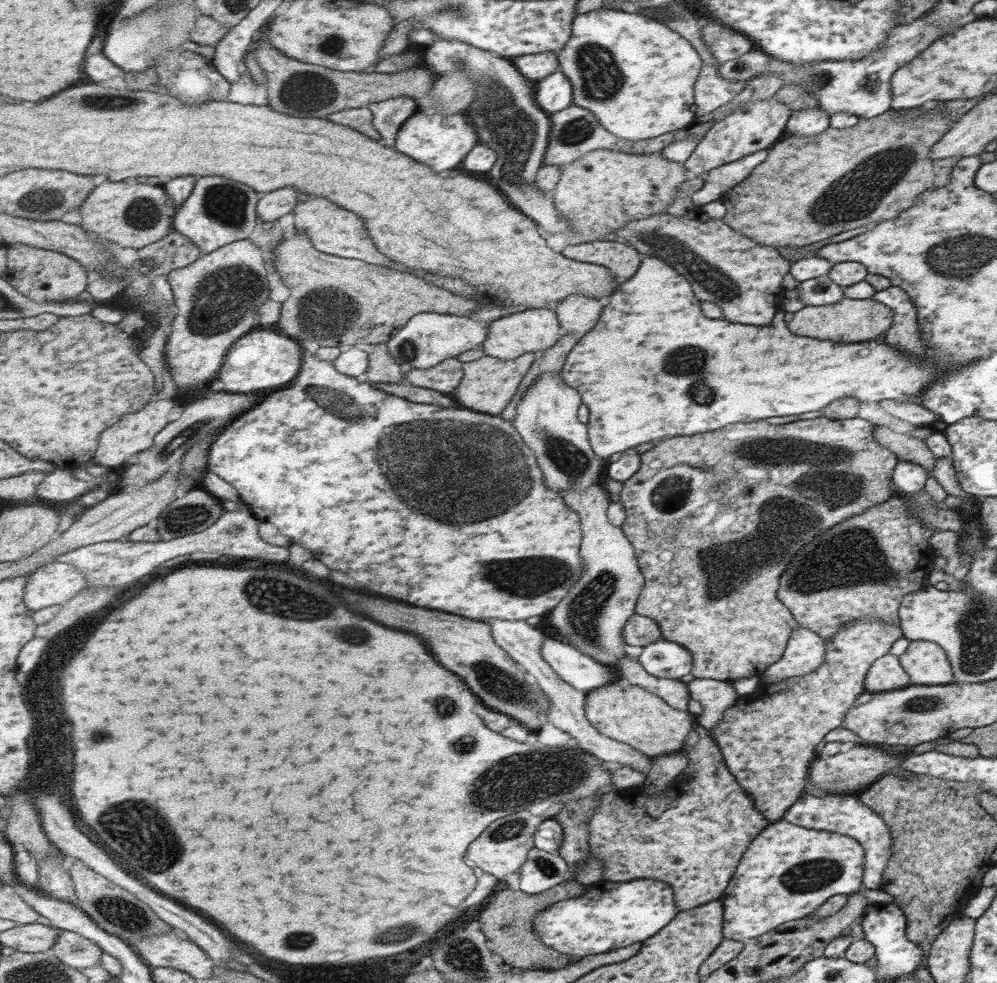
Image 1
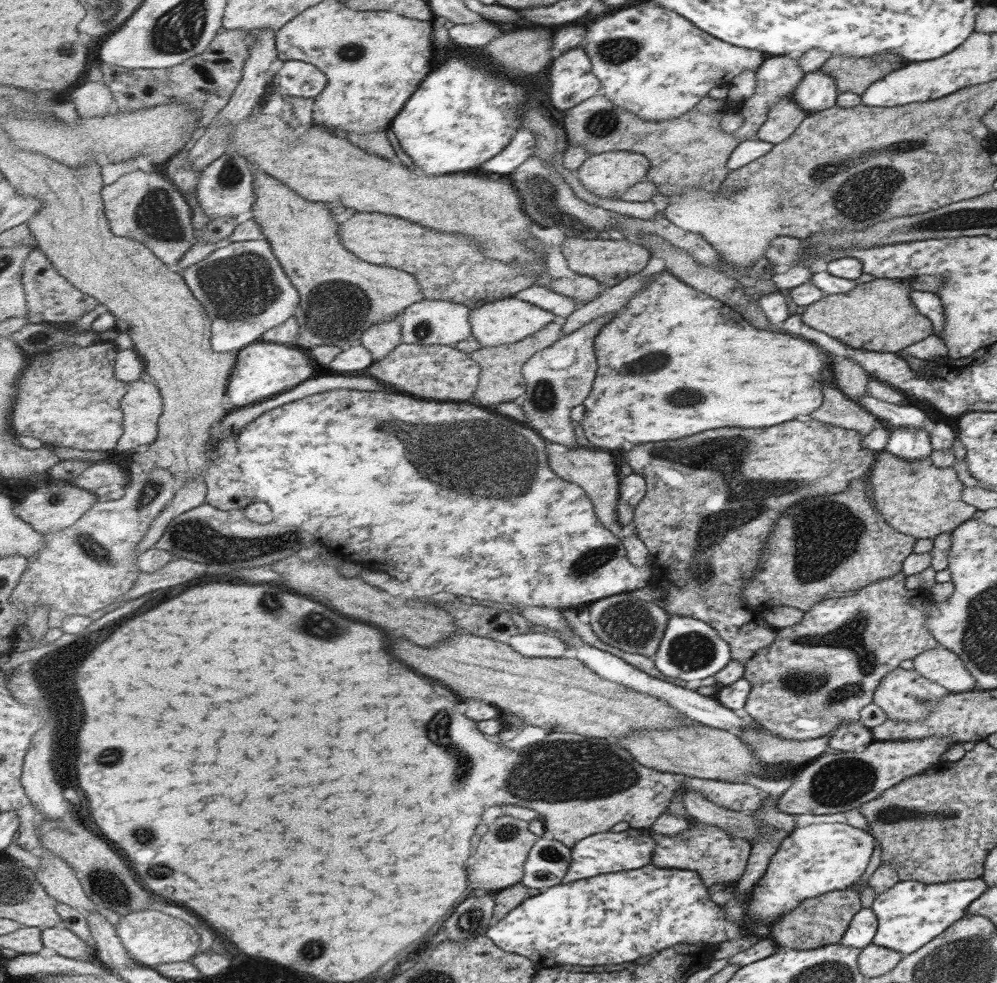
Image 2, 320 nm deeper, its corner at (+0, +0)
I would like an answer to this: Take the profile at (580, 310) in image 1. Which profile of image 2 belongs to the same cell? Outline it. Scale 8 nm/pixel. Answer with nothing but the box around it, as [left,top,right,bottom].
[546,275,599,308]

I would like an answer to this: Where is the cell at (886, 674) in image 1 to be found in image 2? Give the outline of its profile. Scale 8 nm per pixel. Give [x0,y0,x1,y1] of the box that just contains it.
[873,667,949,722]

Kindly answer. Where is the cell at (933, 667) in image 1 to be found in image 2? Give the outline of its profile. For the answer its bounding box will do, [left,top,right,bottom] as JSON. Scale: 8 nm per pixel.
[912,646,977,693]

